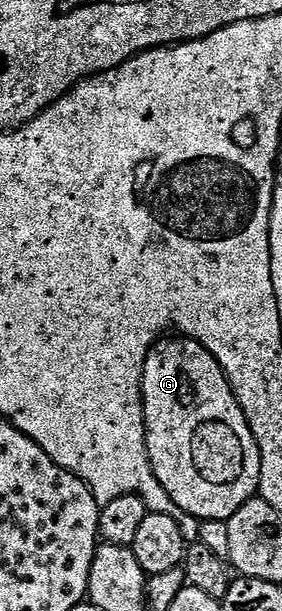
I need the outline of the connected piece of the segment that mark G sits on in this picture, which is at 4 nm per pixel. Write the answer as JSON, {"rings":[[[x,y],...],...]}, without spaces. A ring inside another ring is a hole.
{"rings":[[[173,336],[170,342],[165,341],[158,340],[149,349],[141,377],[141,399],[145,401],[145,447],[149,463],[159,484],[167,488],[171,500],[175,500],[183,512],[205,524],[228,523],[229,518],[258,493],[261,484],[261,457],[255,436],[215,356],[191,338]]]}

